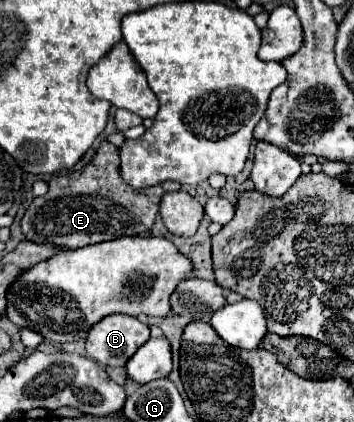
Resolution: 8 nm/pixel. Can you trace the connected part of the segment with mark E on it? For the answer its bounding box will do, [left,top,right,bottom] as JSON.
[21,141,181,249]

